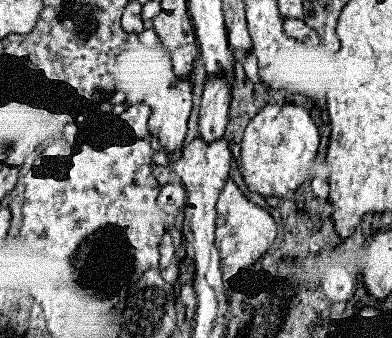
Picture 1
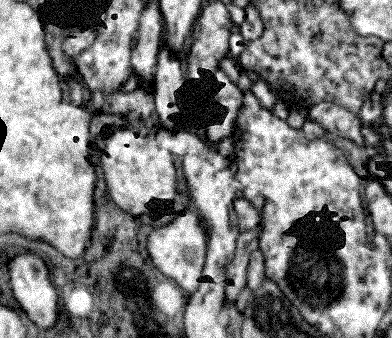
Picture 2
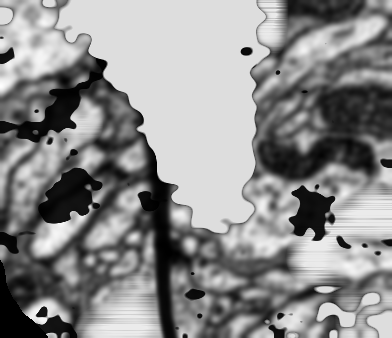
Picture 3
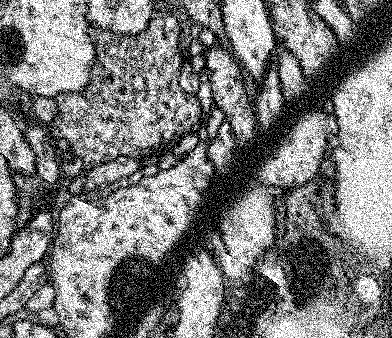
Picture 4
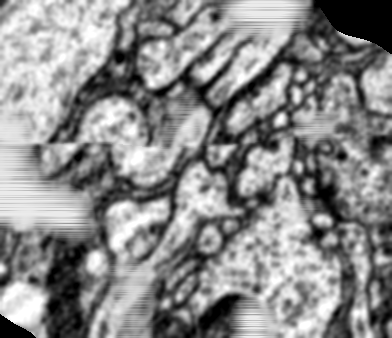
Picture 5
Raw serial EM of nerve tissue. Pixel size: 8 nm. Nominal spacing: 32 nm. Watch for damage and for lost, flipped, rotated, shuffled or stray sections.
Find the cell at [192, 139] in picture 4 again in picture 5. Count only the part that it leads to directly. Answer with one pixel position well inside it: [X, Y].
[309, 186]

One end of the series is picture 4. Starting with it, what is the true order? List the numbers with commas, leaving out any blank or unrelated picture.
4, 2, 3, 5, 1

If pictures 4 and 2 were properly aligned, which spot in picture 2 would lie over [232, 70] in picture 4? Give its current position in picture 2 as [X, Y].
[203, 27]

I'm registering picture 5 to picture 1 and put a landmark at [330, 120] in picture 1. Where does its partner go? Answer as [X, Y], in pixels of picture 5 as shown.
[84, 85]

